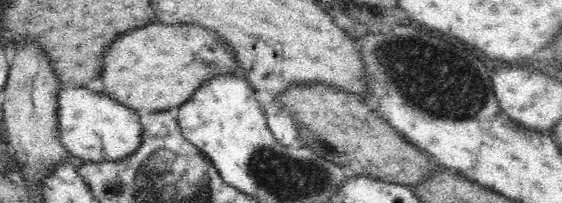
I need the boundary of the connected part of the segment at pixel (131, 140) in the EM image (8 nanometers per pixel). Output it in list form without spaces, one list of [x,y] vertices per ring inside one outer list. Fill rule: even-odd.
[[[69,86],[58,89],[56,93],[56,121],[60,135],[60,142],[66,148],[70,156],[80,157],[87,162],[118,161],[128,155],[132,155],[142,136],[140,114],[128,106],[124,106],[106,93],[97,92],[86,86]]]

